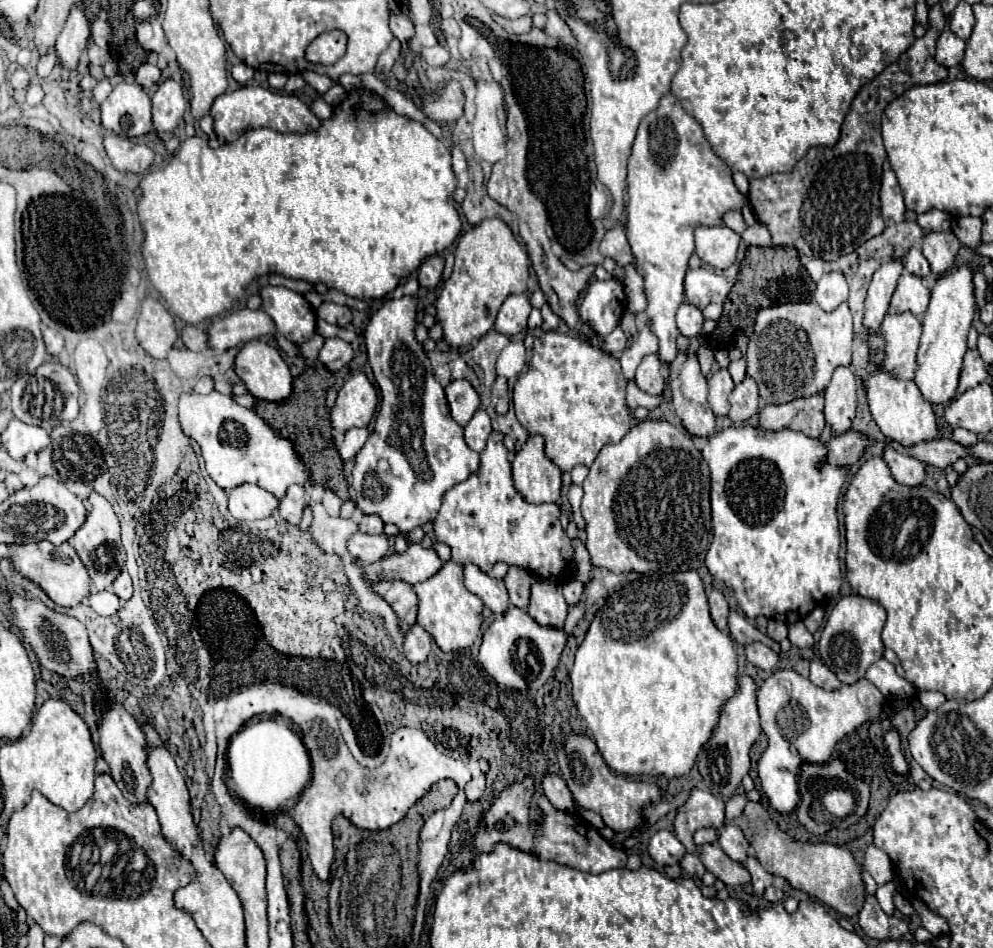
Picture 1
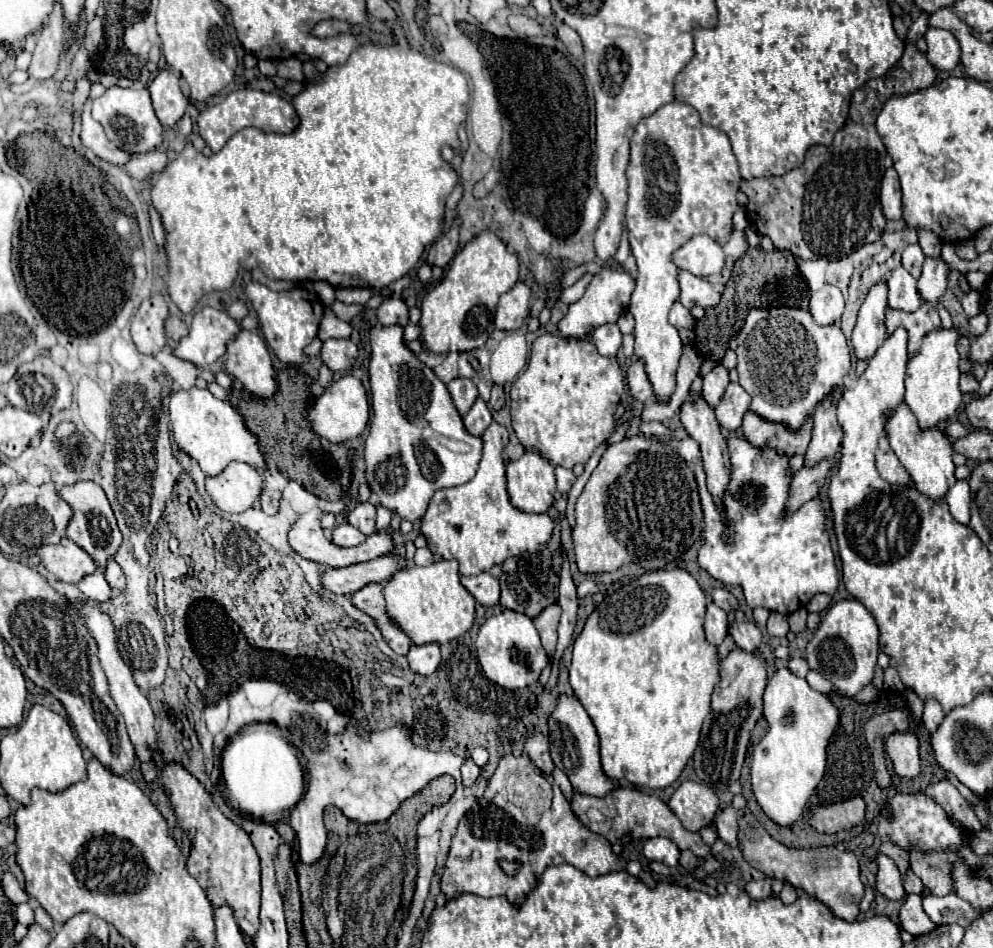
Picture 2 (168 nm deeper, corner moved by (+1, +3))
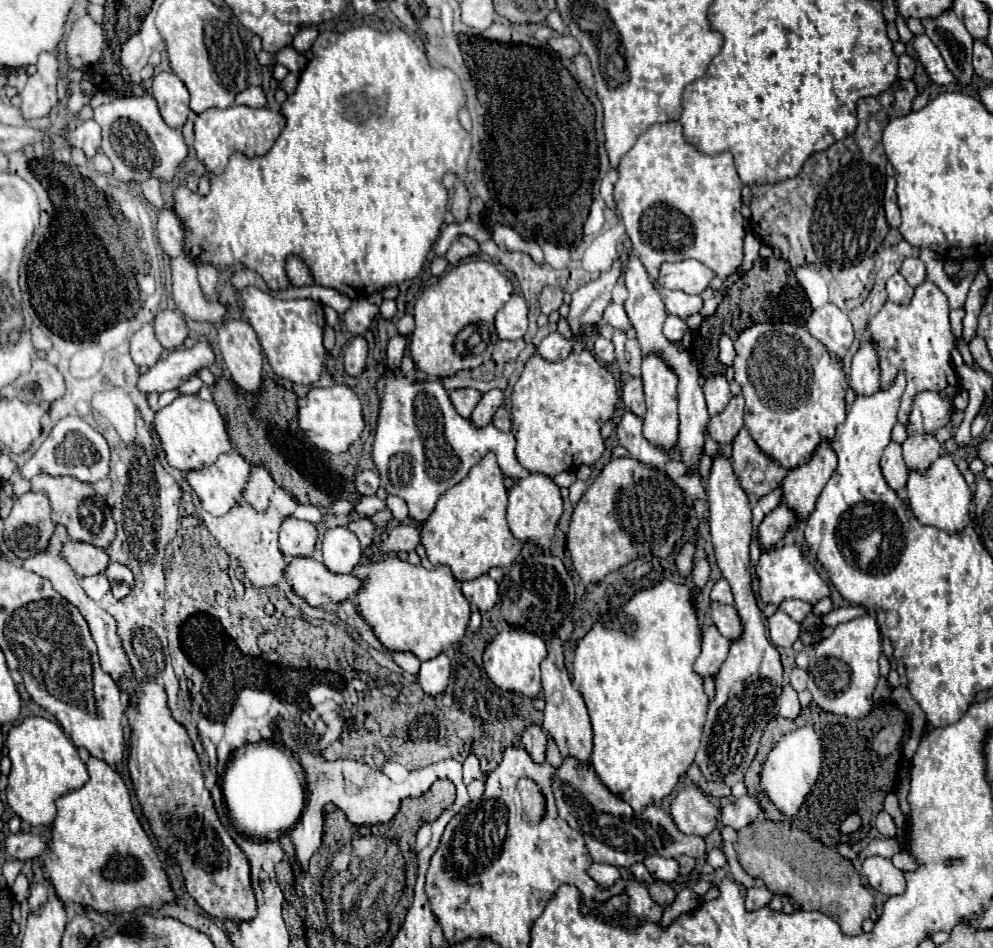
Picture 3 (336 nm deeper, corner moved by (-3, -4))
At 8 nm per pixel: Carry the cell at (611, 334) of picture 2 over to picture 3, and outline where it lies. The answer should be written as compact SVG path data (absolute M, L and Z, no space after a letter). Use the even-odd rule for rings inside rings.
M598 335L596 341L594 341L594 355L596 355L600 361L604 361L604 363L614 363L614 359L616 359L614 343L612 343L610 339Z

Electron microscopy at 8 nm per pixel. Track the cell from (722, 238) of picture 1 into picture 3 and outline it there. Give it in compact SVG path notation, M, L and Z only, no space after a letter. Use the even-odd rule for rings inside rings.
M684 259L678 263L664 263L660 267L660 281L656 285L700 295L712 279L714 271L710 267L696 259Z

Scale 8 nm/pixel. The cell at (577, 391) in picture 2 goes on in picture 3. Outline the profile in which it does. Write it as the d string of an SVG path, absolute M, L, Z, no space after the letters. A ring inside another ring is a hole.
M574 349L566 359L548 361L534 353L518 383L512 391L512 433L516 437L516 457L528 471L540 471L548 477L556 477L562 471L574 467L592 467L604 453L604 439L600 435L602 425L614 417L618 405L618 385L608 367L600 365L588 349Z

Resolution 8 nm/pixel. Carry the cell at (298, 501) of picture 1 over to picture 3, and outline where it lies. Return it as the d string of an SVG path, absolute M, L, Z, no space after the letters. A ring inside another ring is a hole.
M254 467L252 471L252 477L244 489L244 499L260 513L266 513L268 511L268 505L270 505L270 497L274 493L274 479L272 475L264 469L264 467Z

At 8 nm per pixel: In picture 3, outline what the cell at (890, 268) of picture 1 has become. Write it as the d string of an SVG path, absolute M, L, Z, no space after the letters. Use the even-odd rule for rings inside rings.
M868 337L860 343L850 367L850 387L858 395L874 393L880 387L880 365L876 343Z

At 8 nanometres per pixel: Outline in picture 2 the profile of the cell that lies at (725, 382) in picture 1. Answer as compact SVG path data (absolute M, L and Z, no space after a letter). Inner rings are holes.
M718 364L714 366L706 376L704 376L704 386L702 386L702 396L710 408L716 408L720 398L724 396L724 390L728 386L728 370Z

